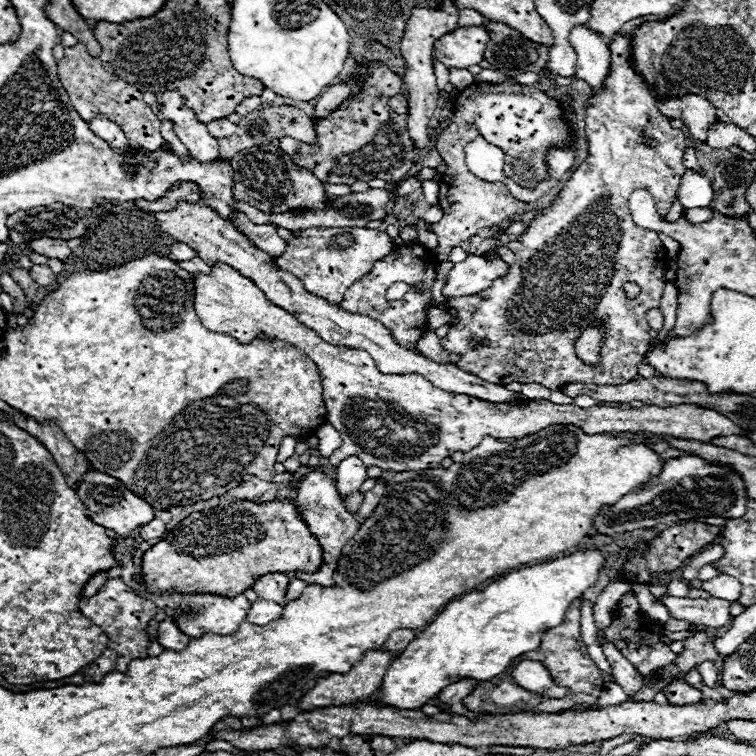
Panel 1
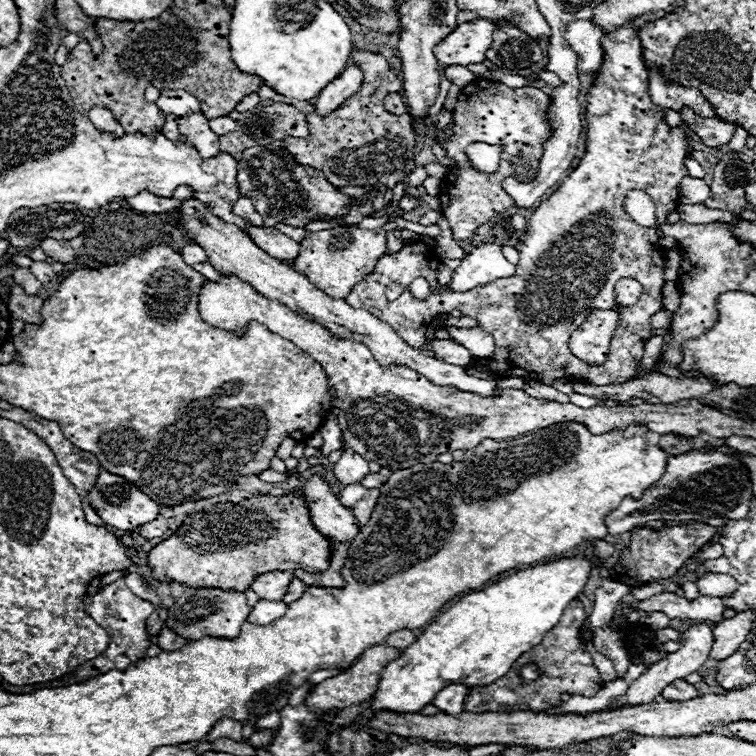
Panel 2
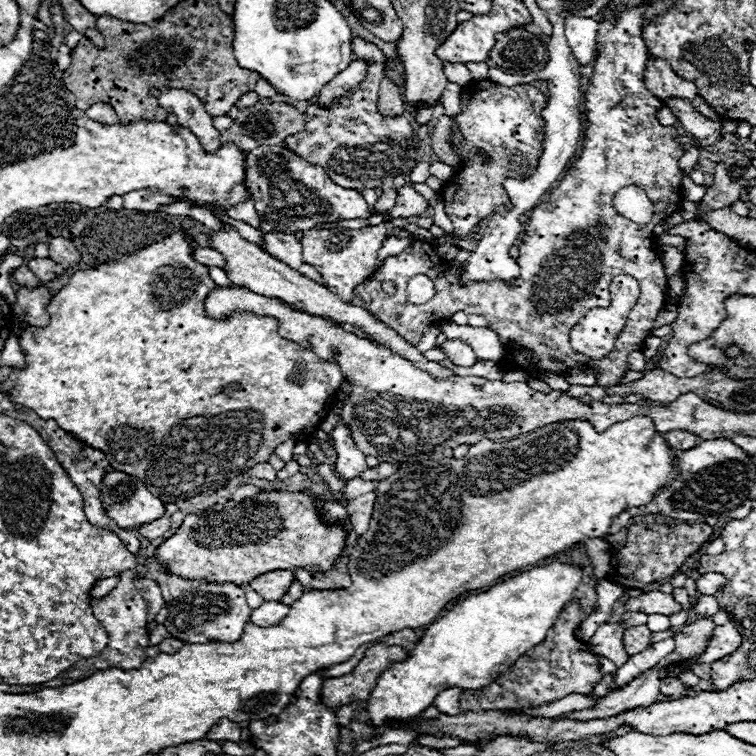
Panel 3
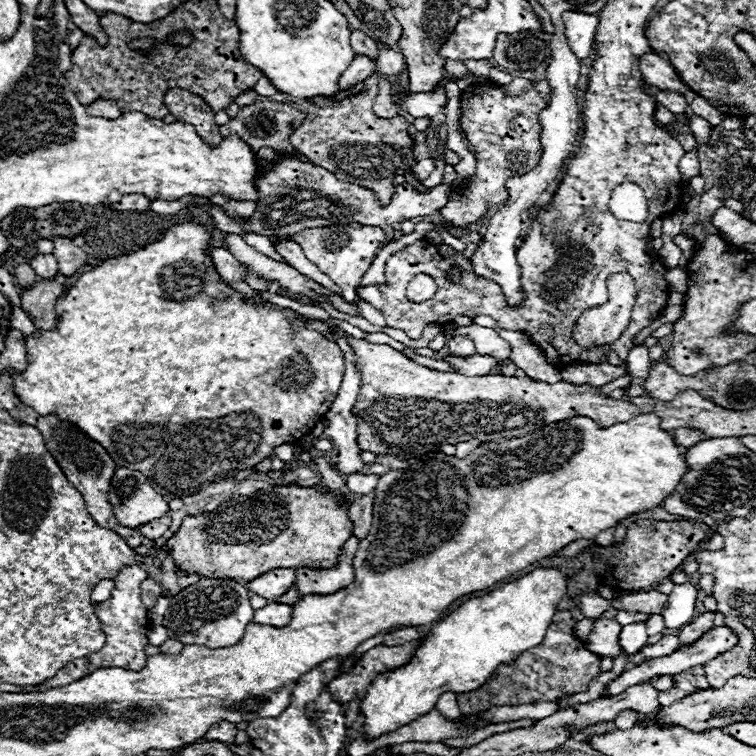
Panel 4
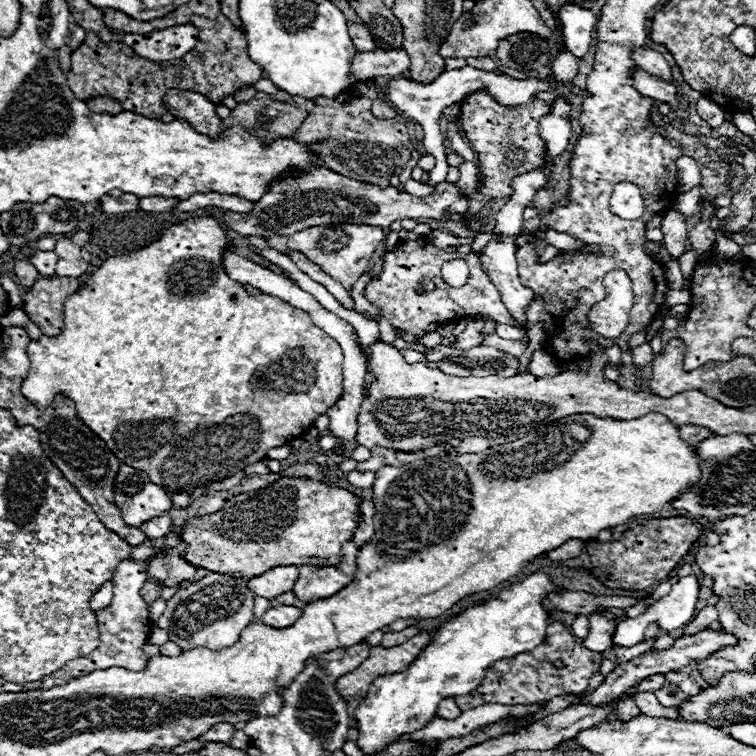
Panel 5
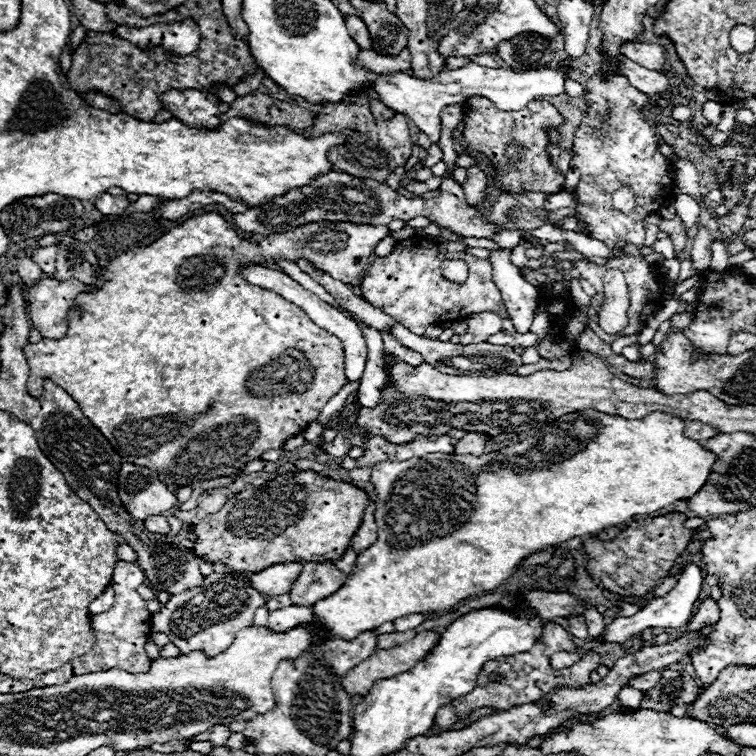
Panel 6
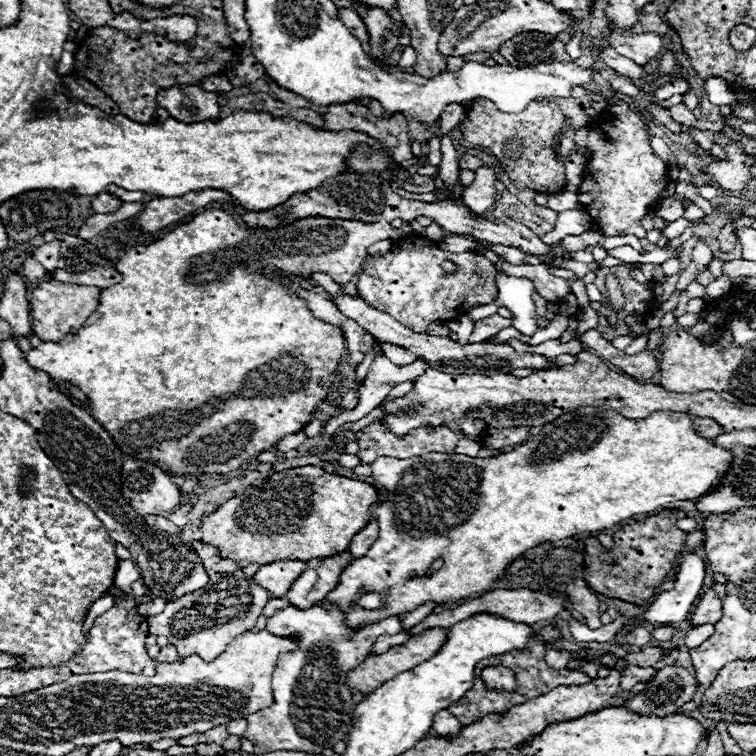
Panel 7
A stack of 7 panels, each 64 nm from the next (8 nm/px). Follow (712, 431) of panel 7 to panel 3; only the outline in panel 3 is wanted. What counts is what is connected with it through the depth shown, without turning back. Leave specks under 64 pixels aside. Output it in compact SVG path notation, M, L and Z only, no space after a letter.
M672 430L668 434L664 434L666 442L670 444L670 448L674 450L690 450L692 446L696 446L702 438L692 434L692 432L684 432L684 430Z

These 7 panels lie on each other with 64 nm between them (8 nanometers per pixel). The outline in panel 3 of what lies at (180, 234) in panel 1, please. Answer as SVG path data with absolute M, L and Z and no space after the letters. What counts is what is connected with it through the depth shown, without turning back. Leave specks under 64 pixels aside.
M228 226L226 230L220 230L220 232L214 232L212 238L210 238L210 248L214 250L220 250L224 256L226 256L226 274L228 278L234 282L234 284L240 284L240 286L246 286L248 290L256 292L256 294L262 294L262 296L268 296L268 298L280 298L284 302L290 302L290 304L296 304L296 306L302 306L308 314L314 314L314 316L330 316L334 322L348 322L368 334L374 336L374 344L378 346L386 346L390 348L392 352L400 354L402 358L408 358L410 362L414 362L416 366L420 366L420 370L426 370L428 374L432 374L434 378L450 378L452 372L442 368L438 362L430 362L426 360L418 348L410 346L402 336L398 336L390 326L382 324L382 322L376 322L376 318L360 308L360 306L354 306L354 304L346 304L342 302L340 298L336 298L336 294L332 294L326 286L322 284L316 284L312 282L310 278L306 278L304 274L292 270L290 266L286 266L284 262L276 260L274 256L270 256L268 252L264 252L262 248L258 248L256 244L252 242L246 242L232 226Z

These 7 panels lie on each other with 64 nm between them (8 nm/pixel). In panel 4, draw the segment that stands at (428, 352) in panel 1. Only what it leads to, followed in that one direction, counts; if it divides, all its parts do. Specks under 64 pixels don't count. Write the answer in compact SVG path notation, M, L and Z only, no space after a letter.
M454 336L450 342L448 342L448 350L454 354L454 356L468 356L474 352L474 342L468 338L468 336Z

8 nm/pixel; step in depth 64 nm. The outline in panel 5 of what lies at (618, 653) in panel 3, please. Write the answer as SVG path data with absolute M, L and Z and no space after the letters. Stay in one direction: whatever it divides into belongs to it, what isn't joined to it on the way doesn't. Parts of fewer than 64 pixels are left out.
M592 614L588 616L590 632L584 640L584 648L594 650L594 652L604 652L612 646L612 632L616 628L616 620L608 620L602 614Z

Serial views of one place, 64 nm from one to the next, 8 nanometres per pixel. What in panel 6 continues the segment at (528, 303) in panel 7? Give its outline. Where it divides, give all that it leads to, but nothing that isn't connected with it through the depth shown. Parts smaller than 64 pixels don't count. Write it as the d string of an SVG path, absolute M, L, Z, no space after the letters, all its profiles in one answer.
M492 250L492 280L502 294L502 302L516 332L530 332L534 310L538 306L538 288L524 280L520 270L510 262L510 250Z

